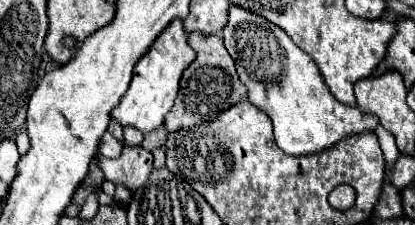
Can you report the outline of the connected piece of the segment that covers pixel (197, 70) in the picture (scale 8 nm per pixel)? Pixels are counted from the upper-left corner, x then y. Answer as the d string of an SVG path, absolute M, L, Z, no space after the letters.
M190 33L188 43L196 51L196 59L192 61L192 65L184 71L180 79L180 93L164 121L168 131L176 131L180 127L194 127L204 121L212 121L220 113L224 113L228 107L246 99L246 87L240 83L236 69L234 69L234 61L230 53L226 51L220 35Z

